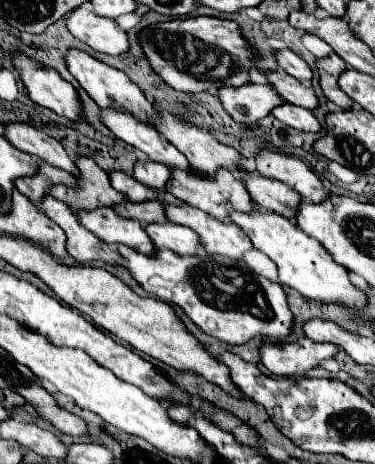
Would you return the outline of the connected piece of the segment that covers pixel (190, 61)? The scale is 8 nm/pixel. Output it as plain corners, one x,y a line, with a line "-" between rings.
189,17
171,19
155,25
147,25
139,31
137,41
143,49
151,69
173,89
185,93
201,93
219,89
221,85
245,85
249,83
251,47
241,37
237,23
217,17

